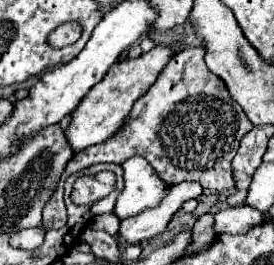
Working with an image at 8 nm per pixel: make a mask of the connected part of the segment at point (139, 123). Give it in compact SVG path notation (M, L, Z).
M188 47L166 63L158 81L134 103L124 125L108 141L74 153L58 181L56 191L44 207L44 227L60 229L66 225L68 215L62 203L62 185L68 175L78 173L94 163L122 165L132 155L144 157L168 187L182 181L196 181L204 189L212 191L234 189L232 159L240 147L242 137L250 129L252 123L246 119L242 107L230 97L222 79L208 71L202 59L202 47Z

